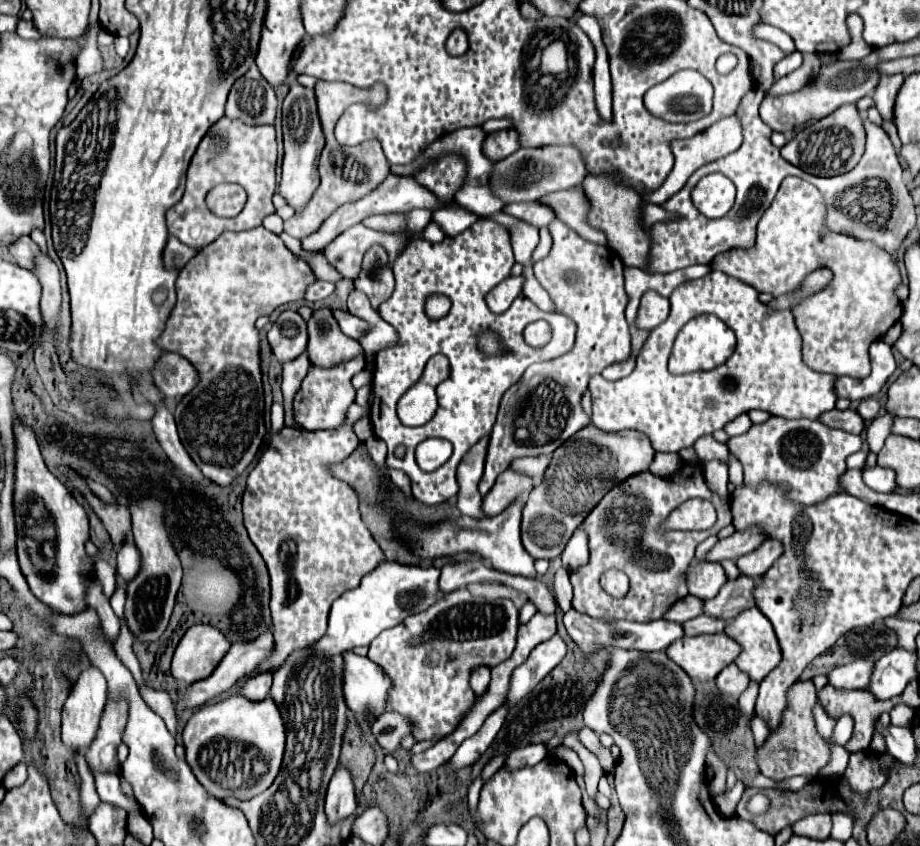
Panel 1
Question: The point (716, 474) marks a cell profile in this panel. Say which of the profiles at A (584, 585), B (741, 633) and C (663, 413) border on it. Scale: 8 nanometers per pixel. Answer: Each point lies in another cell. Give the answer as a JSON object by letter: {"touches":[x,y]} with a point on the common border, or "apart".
{"A":{"touches":[708,486]},"B":"apart","C":"apart"}

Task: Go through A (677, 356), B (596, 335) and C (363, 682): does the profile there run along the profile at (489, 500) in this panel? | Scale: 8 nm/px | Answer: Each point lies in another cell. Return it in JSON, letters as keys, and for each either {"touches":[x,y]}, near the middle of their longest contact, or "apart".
{"A":"apart","B":{"touches":[494,482]},"C":"apart"}

